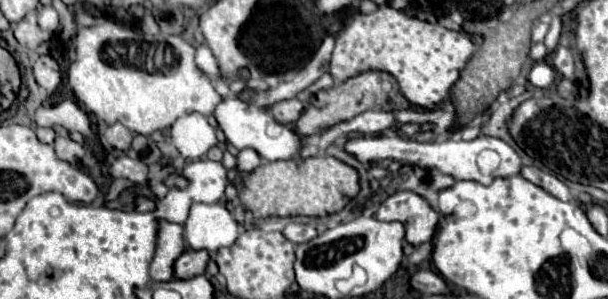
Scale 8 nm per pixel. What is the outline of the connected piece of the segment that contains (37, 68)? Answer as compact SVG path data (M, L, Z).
M41 55L33 65L33 73L37 83L49 93L53 93L61 83L61 69L51 55Z

